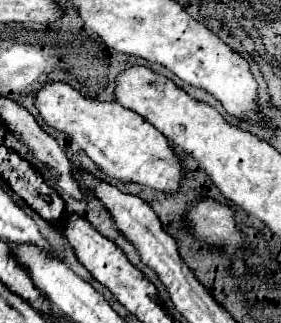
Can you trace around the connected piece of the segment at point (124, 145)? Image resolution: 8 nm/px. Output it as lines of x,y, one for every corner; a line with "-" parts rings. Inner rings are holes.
58,82
46,84
38,92
36,108
48,126
68,134
106,176
136,182
164,194
176,194
186,178
186,168
182,168
180,156
168,144
164,134
136,112
122,108
118,102
88,100
80,92
74,92
70,84

